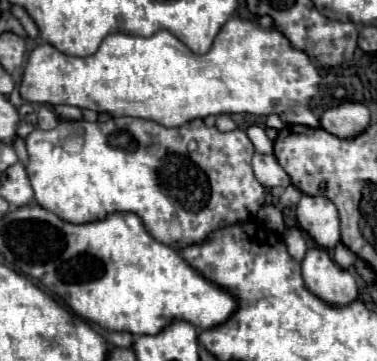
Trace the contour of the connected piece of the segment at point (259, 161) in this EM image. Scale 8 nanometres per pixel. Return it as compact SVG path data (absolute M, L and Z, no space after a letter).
M255 153L253 157L253 171L261 185L265 187L289 187L291 179L283 171L283 167L275 161L273 155Z

